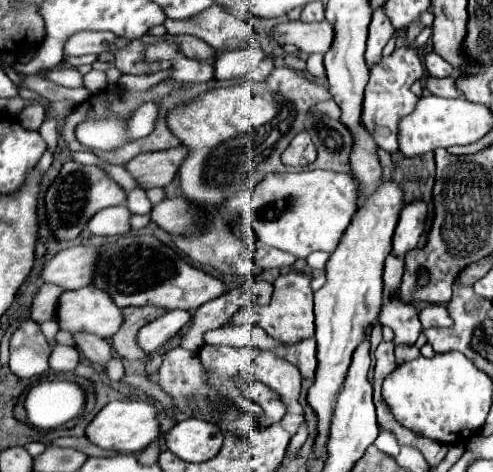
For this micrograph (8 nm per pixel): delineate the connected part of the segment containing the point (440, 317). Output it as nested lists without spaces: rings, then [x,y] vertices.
[[[432,304],[420,310],[420,322],[422,328],[432,328],[432,326],[452,326],[452,318],[442,304]]]

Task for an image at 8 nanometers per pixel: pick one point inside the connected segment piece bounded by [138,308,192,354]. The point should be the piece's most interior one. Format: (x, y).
(152, 336)

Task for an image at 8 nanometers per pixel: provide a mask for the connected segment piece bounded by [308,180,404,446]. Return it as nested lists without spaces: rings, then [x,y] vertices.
[[[392,180],[380,184],[374,194],[366,196],[364,204],[356,210],[356,214],[350,222],[350,228],[344,232],[338,248],[332,252],[332,256],[326,264],[326,278],[328,278],[326,284],[318,292],[314,292],[316,342],[318,342],[318,360],[320,360],[320,364],[318,364],[318,370],[316,370],[316,376],[314,376],[314,384],[308,390],[308,402],[314,408],[314,412],[318,414],[318,432],[320,432],[320,436],[316,440],[316,446],[326,444],[328,424],[330,424],[330,418],[332,418],[332,404],[334,404],[336,394],[342,388],[342,382],[344,382],[346,372],[348,372],[350,362],[352,362],[352,354],[358,348],[358,344],[372,332],[372,328],[376,324],[376,318],[380,314],[380,308],[382,308],[382,268],[384,268],[384,258],[392,250],[392,234],[394,234],[402,204],[404,204],[404,192]]]

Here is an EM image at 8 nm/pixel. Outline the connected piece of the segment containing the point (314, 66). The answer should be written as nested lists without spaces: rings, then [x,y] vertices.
[[[310,54],[308,60],[306,60],[306,68],[308,68],[308,72],[310,72],[314,78],[322,78],[322,76],[326,74],[320,54]]]

